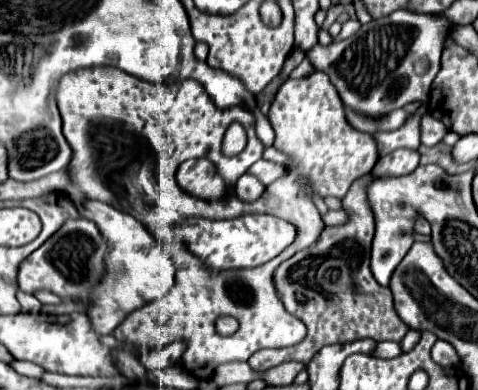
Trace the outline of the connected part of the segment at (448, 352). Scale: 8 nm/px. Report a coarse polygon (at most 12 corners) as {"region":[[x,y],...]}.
{"region":[[438,339],[432,347],[432,359],[442,367],[460,363],[456,349]]}

